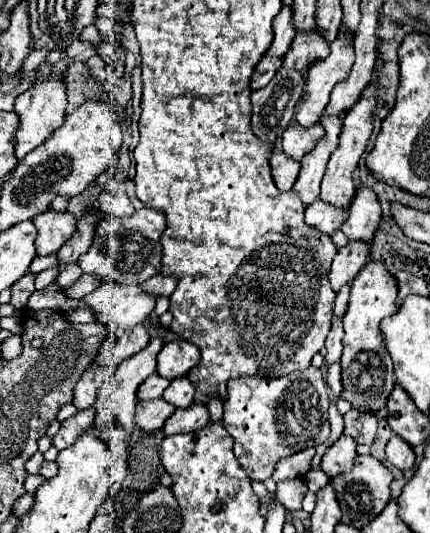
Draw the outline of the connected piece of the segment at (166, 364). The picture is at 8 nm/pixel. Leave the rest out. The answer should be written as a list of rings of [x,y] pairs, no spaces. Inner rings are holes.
[[[184,339],[170,341],[162,347],[162,351],[156,357],[156,373],[172,381],[176,377],[184,377],[184,373],[198,365],[198,361],[200,349],[196,345]]]

